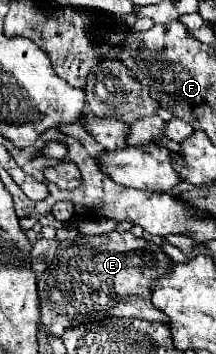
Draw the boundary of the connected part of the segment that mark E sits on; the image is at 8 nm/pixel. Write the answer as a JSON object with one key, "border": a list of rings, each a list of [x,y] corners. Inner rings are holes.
{"border":[[[132,232],[78,236],[76,240],[60,242],[50,268],[38,278],[40,322],[56,336],[68,326],[80,326],[106,316],[160,320],[168,324],[168,318],[152,306],[148,292],[152,278],[168,272],[168,262],[170,258],[158,244],[136,238]]]}

